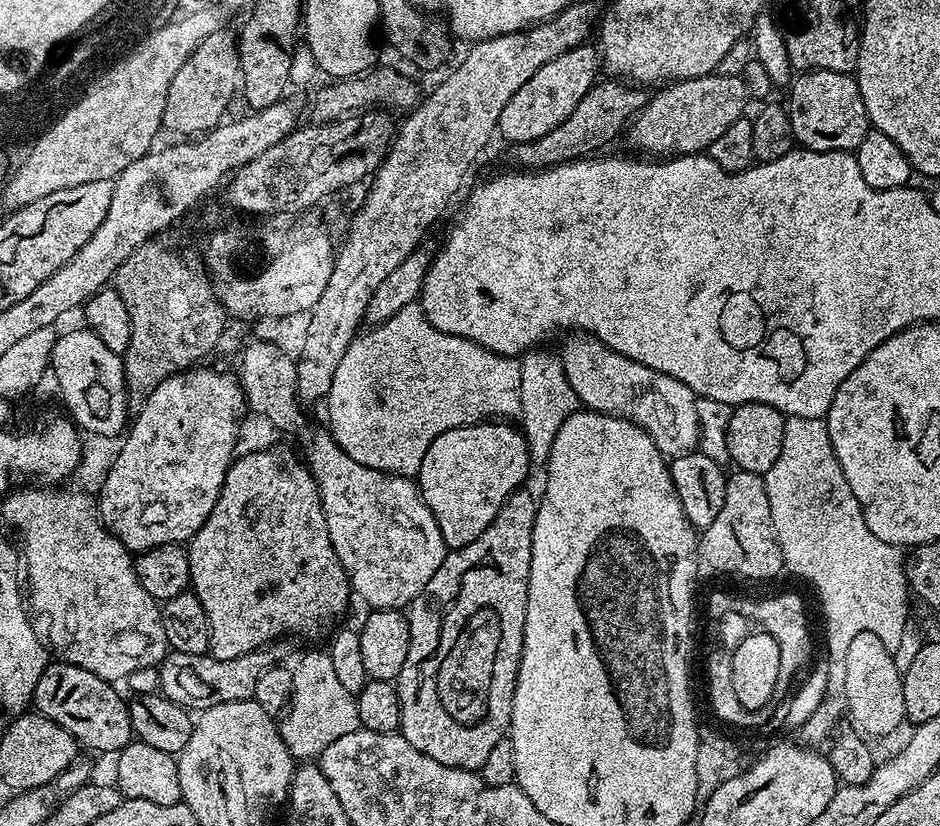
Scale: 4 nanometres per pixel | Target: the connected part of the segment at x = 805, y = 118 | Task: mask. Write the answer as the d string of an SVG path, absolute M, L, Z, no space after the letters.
M804 70L791 81L786 107L796 143L810 152L852 152L870 131L866 102L862 102L855 75L830 70Z

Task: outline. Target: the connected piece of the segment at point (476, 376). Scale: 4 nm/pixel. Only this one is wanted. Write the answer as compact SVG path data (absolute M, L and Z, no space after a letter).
M419 303L407 304L398 314L386 318L386 322L361 331L350 342L346 354L342 354L342 362L338 362L338 370L334 370L334 382L330 382L326 424L338 446L346 450L354 462L394 476L412 478L419 473L422 458L426 458L426 450L430 450L430 442L434 442L438 434L464 424L519 417L522 410L519 372L519 359L499 356L473 340L446 334L428 321Z

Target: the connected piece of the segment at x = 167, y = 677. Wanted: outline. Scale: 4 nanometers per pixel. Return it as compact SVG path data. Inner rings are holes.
M287 643L265 644L250 654L238 654L238 658L214 658L210 654L199 656L169 651L158 666L158 691L170 702L189 710L203 710L223 703L251 700L257 689L258 678L271 667L288 660L288 648L284 644Z

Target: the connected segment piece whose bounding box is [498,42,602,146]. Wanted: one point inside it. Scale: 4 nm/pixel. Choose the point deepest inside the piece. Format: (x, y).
(553, 94)

